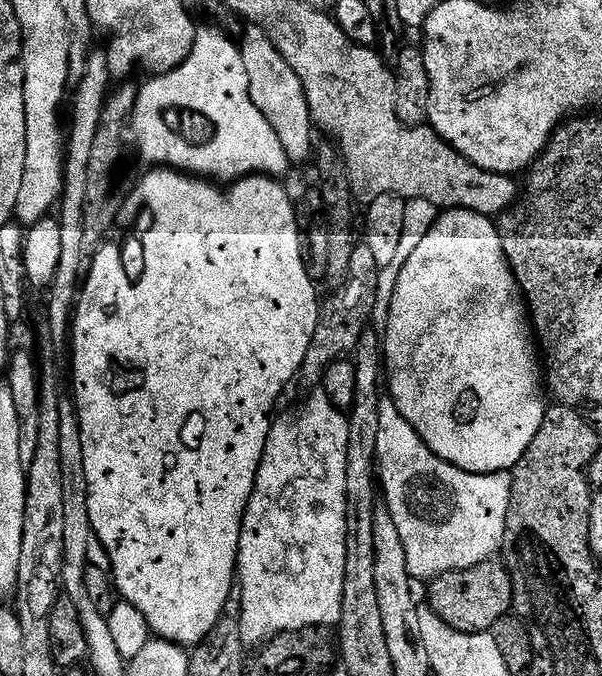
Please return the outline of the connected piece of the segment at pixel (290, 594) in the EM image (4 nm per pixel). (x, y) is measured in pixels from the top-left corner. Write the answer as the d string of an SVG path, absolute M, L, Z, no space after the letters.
M316 390L312 397L297 412L288 412L285 416L277 415L272 422L272 429L266 442L266 450L262 454L262 462L258 466L258 474L254 482L254 490L250 494L250 502L246 506L246 514L240 531L240 558L238 561L238 600L240 596L240 639L248 646L259 646L272 636L283 632L297 632L303 628L336 626L340 623L340 607L342 592L346 578L346 450L350 430L348 417L335 408L326 398L323 390Z

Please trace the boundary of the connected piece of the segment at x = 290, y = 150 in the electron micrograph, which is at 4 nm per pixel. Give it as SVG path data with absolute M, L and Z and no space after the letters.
M245 27L244 41L238 47L242 54L242 62L246 66L246 78L250 82L250 98L258 110L274 126L278 140L282 142L282 150L286 150L289 161L293 165L304 164L313 159L312 132L314 125L310 106L306 102L306 94L298 74L290 68L290 62L276 49L274 42L260 28Z

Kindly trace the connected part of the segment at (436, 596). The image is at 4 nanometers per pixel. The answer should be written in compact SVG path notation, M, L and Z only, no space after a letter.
M495 559L470 566L470 570L454 570L450 574L442 574L431 581L428 588L431 611L436 612L451 628L459 632L491 633L498 618L513 611L512 574L503 563Z

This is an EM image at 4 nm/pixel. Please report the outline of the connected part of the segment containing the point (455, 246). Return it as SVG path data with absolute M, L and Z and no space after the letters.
M454 208L439 213L426 238L414 249L414 254L406 258L406 266L402 266L402 274L398 274L398 286L394 290L394 298L388 311L388 325L382 330L382 347L386 365L386 392L398 406L402 418L414 426L414 430L426 442L426 446L438 458L450 462L467 472L485 476L491 472L508 472L526 454L530 442L534 442L534 434L544 421L546 403L546 384L542 379L542 356L538 351L538 341L530 323L530 313L520 291L520 283L508 265L506 254L502 250L500 229L489 217L471 212L465 208Z

